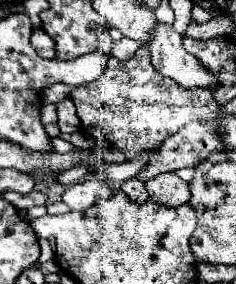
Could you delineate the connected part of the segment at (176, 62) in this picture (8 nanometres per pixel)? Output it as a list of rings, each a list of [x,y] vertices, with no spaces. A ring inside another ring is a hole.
[[[156,24],[156,28],[150,32],[148,50],[152,54],[154,68],[180,86],[210,88],[216,84],[216,76],[184,50],[182,36],[172,26]]]

